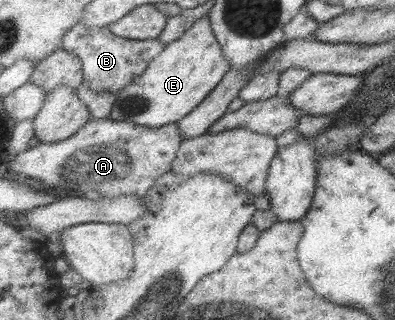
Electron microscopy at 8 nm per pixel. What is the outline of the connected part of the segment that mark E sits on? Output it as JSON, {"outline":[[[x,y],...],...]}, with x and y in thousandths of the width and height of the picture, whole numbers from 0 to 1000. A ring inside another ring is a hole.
{"outline":[[[524,50],[501,56],[451,122],[415,141],[405,163],[347,238],[339,253],[319,266],[306,288],[291,294],[291,309],[271,369],[329,381],[339,391],[370,394],[372,400],[403,400],[433,384],[446,384],[466,369],[539,275],[549,256],[577,225],[582,206],[567,181],[552,128],[532,88]]]}

